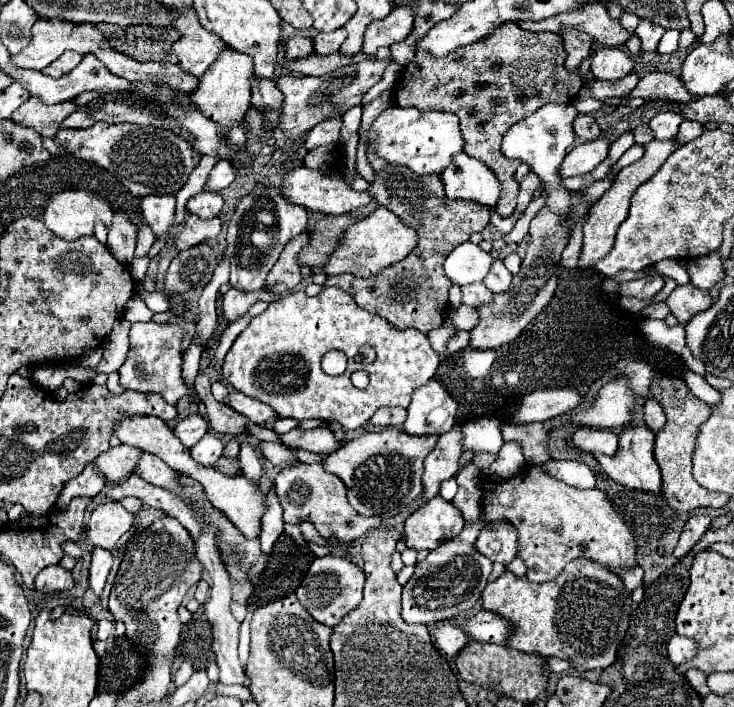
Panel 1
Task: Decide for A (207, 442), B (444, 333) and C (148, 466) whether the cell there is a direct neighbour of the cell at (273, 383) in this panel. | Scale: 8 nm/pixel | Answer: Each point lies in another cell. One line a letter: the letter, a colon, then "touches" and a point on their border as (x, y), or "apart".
A: apart
B: touches (431, 346)
C: apart

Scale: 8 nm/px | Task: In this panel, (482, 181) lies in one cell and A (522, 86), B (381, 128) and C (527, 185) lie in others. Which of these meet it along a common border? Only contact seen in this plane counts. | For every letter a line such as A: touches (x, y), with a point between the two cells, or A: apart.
A: touches (489, 169)
B: touches (450, 163)
C: apart

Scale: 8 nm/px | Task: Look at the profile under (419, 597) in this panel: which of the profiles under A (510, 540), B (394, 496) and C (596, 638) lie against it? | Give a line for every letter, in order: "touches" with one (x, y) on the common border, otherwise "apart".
A: touches (474, 544)
B: apart
C: touches (481, 594)

